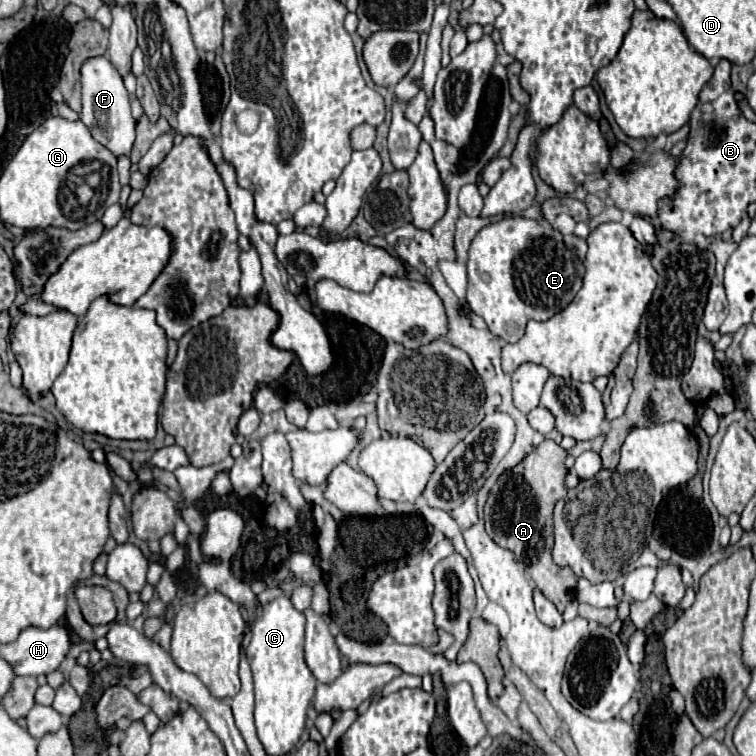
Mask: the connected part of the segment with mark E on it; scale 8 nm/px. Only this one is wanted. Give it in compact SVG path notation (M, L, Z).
M512 216L512 218L502 218L500 222L494 222L486 228L482 228L476 238L472 240L470 244L470 250L468 250L468 304L470 304L470 310L478 316L482 316L490 328L490 332L498 338L502 338L504 342L518 342L522 336L524 336L524 328L528 324L528 320L548 320L552 318L554 314L558 314L560 310L564 310L572 298L576 296L576 292L580 290L582 286L582 278L584 278L584 256L586 256L586 250L588 250L588 244L586 240L578 238L578 236L568 236L564 238L564 234L560 234L558 230L554 230L550 224L546 222L538 222L538 220L528 220L528 218L518 218L518 216Z

